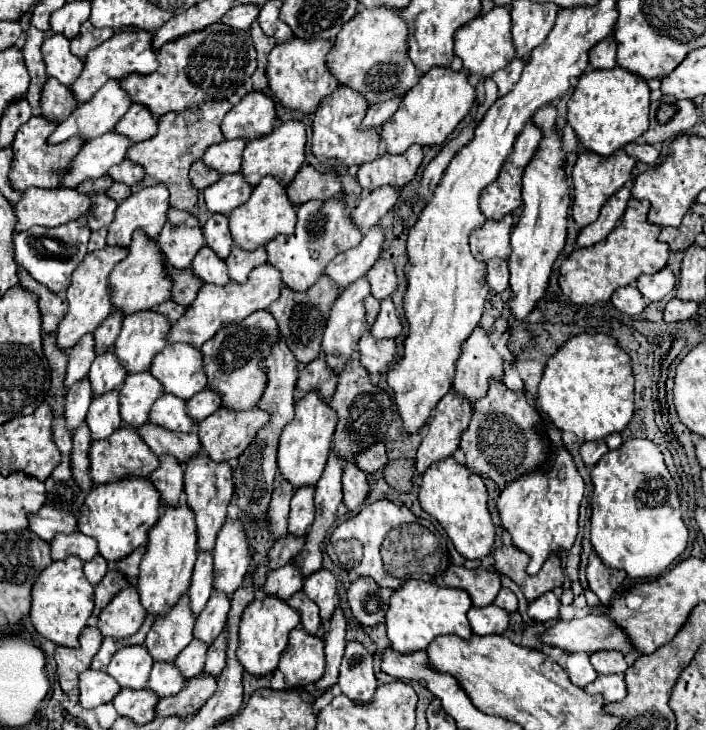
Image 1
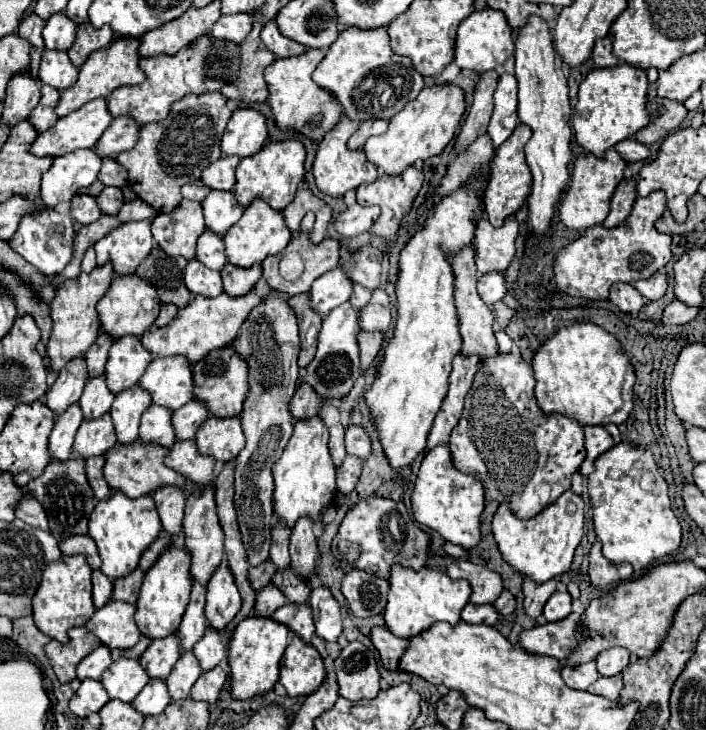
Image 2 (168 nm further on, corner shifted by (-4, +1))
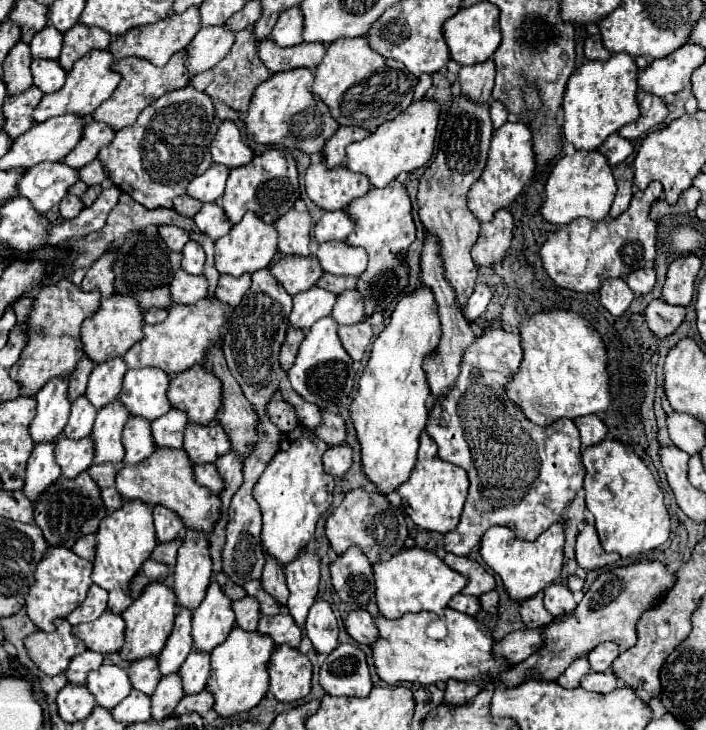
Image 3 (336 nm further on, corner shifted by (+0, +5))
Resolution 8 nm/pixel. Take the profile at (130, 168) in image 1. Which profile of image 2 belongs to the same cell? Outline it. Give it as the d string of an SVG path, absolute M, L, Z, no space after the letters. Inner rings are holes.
M102 159L102 167L100 167L100 173L98 173L98 179L104 183L104 185L114 185L114 187L124 187L126 181L128 181L128 175L126 175L126 169L122 169L122 165L116 165L114 159Z

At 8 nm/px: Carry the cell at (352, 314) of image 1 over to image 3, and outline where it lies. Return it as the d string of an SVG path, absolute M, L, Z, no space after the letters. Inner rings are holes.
M328 315L324 319L318 319L306 333L306 339L300 345L298 357L292 369L288 371L288 379L294 391L306 397L306 401L320 405L322 409L328 409L330 405L338 405L346 401L348 393L352 391L352 385L354 385L352 363L354 363L352 357L346 353L338 337L338 323L334 321L334 317Z

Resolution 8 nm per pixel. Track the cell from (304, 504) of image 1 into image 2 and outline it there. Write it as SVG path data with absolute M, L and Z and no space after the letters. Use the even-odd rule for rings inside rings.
M302 517L292 531L290 557L292 557L292 569L300 577L310 581L312 575L316 573L316 561L320 557L320 551L318 551L318 539L314 533L314 523L308 517Z

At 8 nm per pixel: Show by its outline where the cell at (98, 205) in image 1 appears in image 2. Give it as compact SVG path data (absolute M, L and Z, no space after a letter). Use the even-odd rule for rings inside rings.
M76 195L76 197L72 199L72 209L70 209L70 213L72 213L72 217L74 217L80 225L90 225L90 223L94 223L94 221L102 215L102 211L100 211L98 205L96 205L96 199L90 197L90 195Z

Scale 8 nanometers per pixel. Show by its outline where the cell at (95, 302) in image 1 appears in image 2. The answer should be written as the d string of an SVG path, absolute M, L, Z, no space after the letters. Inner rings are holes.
M106 263L104 267L96 267L90 275L80 273L78 279L64 281L50 303L50 319L52 319L52 335L46 345L46 357L48 357L48 371L58 373L70 359L82 357L86 349L96 341L100 333L100 319L96 313L96 303L106 295L110 283L112 283L114 271L112 265Z

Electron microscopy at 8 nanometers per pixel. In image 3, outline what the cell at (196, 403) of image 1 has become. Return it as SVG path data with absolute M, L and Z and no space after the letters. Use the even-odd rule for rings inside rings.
M170 409L166 415L152 421L152 433L156 447L182 447L184 427L188 425L188 417L180 409Z

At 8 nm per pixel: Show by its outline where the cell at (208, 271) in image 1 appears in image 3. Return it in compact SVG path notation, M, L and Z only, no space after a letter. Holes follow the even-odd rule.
M180 269L178 273L174 273L170 291L174 303L192 305L208 295L208 281L204 275L190 275L184 269Z

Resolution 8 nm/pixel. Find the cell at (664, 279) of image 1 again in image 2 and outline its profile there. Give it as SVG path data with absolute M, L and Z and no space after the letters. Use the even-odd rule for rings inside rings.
M656 271L650 279L640 279L634 281L634 287L648 299L648 301L656 301L666 293L666 285L668 285L668 277L666 271Z

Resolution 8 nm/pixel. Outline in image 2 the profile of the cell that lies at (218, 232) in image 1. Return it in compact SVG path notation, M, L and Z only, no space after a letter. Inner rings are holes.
M204 231L204 233L200 235L200 239L198 239L196 259L202 261L202 265L206 265L208 269L222 271L222 267L226 265L226 255L224 255L224 241L222 241L222 237L214 235L212 231Z

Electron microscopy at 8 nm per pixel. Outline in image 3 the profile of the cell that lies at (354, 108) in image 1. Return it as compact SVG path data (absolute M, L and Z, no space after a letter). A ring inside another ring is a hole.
M320 153L320 161L306 171L308 197L326 211L338 211L348 207L354 197L362 197L370 189L370 181L362 173L354 173L348 167L326 167L326 157Z

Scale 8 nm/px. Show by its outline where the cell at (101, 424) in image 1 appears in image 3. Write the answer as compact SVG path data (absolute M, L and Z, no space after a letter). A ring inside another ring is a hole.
M60 437L56 443L56 461L62 467L64 477L76 477L86 471L94 459L94 441L92 437L84 439L68 439Z

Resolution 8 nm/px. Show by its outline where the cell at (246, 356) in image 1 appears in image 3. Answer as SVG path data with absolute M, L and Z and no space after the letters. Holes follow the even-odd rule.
M194 365L194 367L190 367L182 373L176 373L172 377L168 397L170 397L172 407L182 409L182 411L188 413L190 421L208 425L216 419L218 409L222 409L222 381L218 377L214 377L214 373L206 371L204 365Z

